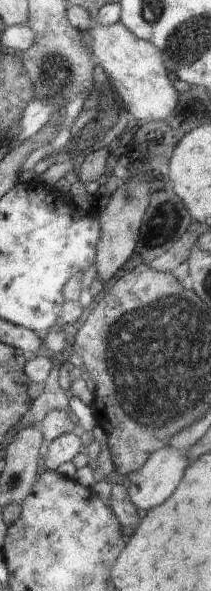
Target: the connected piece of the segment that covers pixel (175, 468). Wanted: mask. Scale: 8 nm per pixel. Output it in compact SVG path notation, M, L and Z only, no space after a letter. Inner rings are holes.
M172 446L157 449L127 483L126 493L128 493L130 501L136 505L137 509L144 509L144 511L156 507L156 505L162 505L176 491L182 481L184 471L190 464L187 453L183 454Z

